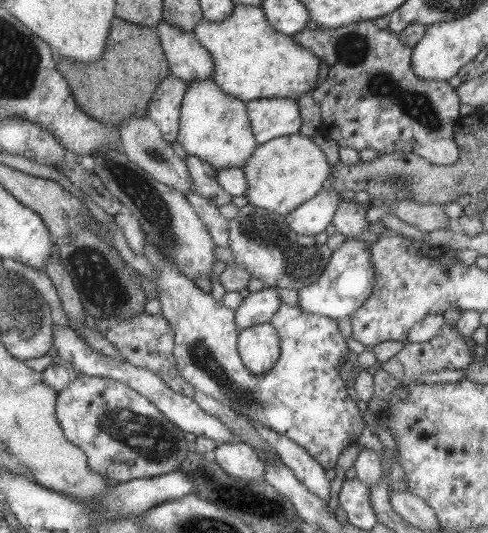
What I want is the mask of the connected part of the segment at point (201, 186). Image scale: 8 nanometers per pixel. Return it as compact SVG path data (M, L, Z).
M186 154L183 159L190 176L191 191L200 195L200 198L210 200L210 203L220 206L231 203L231 195L228 195L215 180L215 171L209 163L202 161L199 157Z

